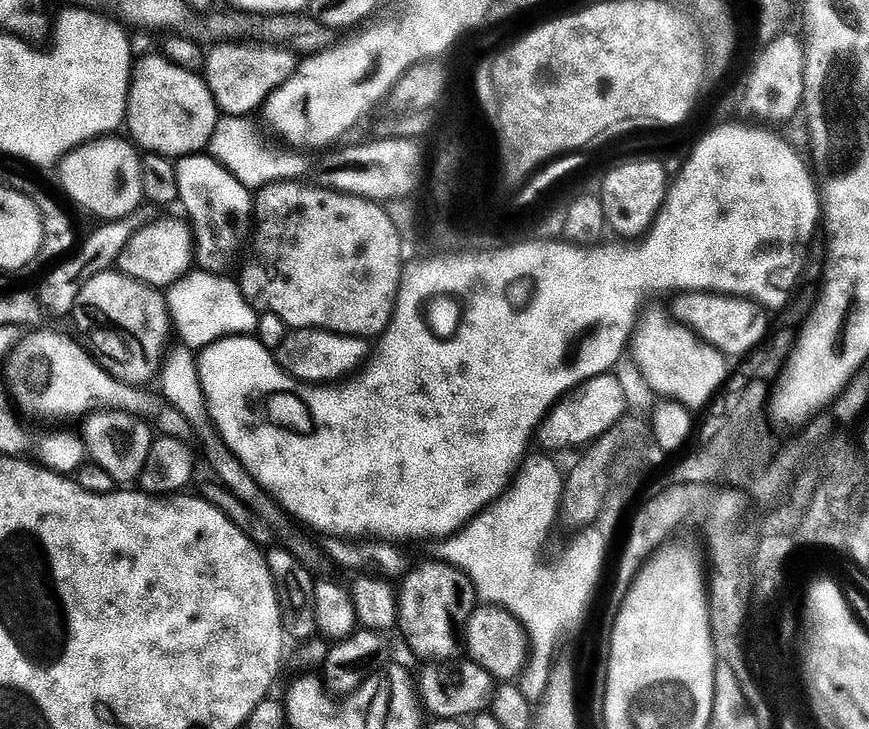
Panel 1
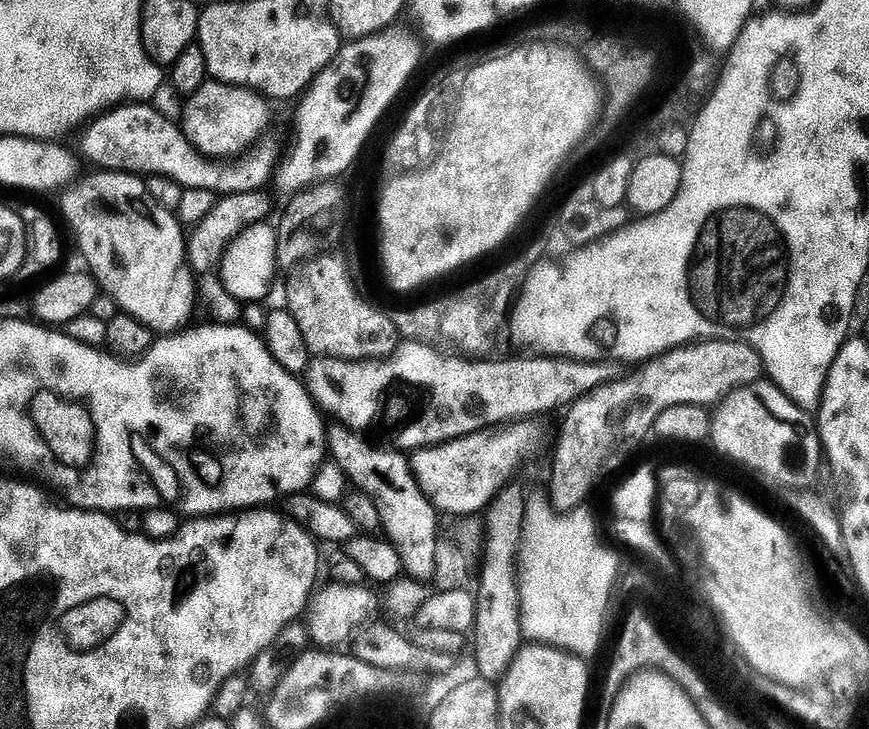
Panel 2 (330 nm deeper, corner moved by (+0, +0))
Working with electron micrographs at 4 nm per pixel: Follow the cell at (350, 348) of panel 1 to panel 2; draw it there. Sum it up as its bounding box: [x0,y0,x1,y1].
[306,356,392,434]

